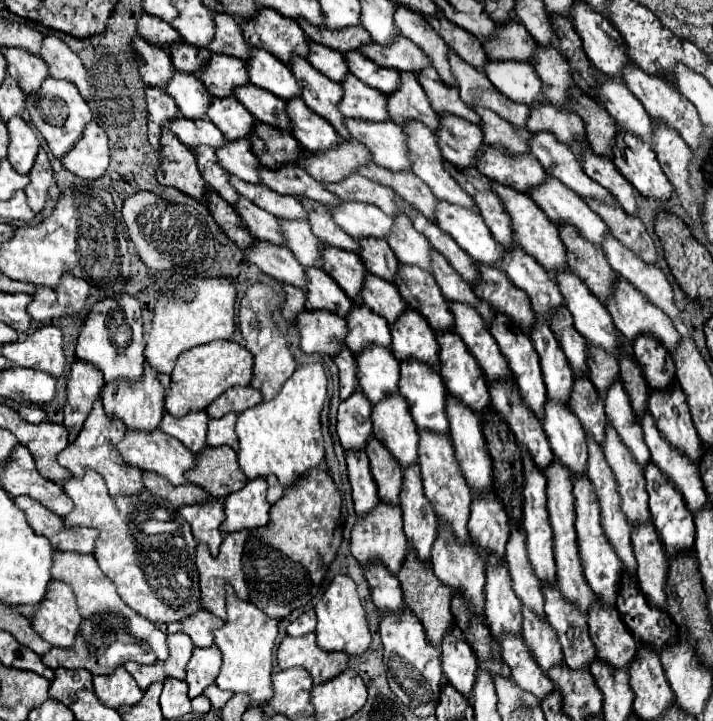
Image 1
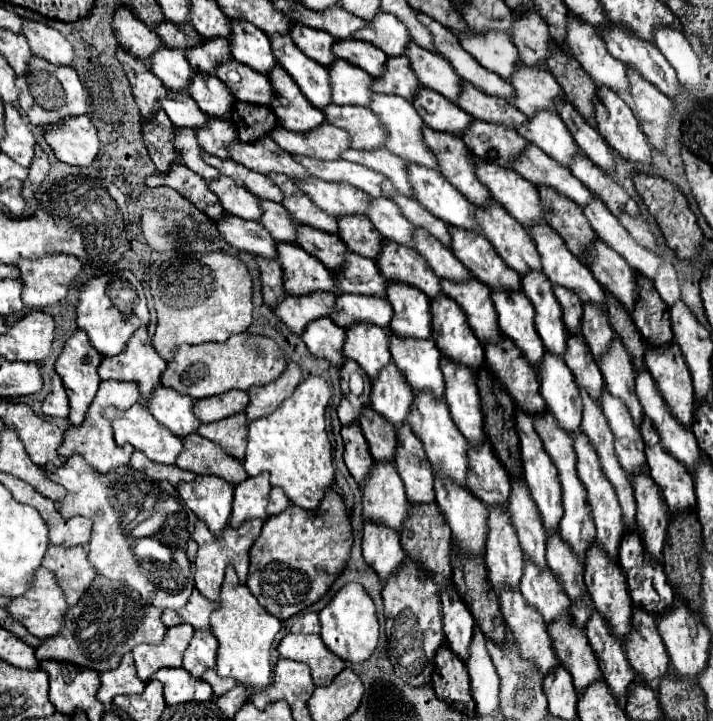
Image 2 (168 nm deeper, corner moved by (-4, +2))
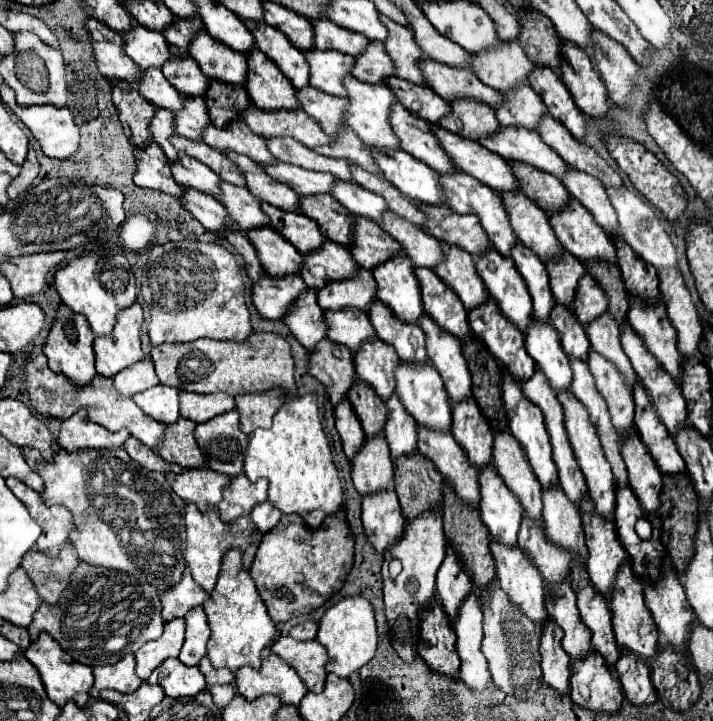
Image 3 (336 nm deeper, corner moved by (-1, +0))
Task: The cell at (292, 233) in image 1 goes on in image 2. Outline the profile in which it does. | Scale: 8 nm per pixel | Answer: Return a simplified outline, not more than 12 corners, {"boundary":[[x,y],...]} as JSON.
{"boundary":[[260,201],[260,223],[278,243],[296,243],[298,223],[284,205]]}

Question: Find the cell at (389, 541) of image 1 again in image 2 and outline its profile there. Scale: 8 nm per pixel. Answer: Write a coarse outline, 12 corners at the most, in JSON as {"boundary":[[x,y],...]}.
{"boundary":[[392,463],[362,485],[364,521],[402,533],[410,503]]}

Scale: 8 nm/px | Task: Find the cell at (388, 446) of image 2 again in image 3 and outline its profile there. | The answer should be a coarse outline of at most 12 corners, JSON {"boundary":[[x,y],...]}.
{"boundary":[[361,379],[347,391],[367,437],[383,431],[387,407]]}

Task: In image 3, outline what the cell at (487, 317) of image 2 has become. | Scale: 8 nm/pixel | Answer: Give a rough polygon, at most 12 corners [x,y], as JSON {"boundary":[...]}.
{"boundary":[[443,247],[435,273],[465,309],[487,301],[485,285],[467,251]]}

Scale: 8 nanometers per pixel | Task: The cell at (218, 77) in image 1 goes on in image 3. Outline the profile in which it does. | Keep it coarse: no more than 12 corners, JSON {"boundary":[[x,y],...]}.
{"boundary":[[175,19],[171,31],[163,31],[173,55],[189,55],[189,41],[201,19]]}

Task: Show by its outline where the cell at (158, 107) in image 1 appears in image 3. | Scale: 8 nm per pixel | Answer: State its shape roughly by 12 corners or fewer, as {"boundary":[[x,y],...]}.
{"boundary":[[87,19],[99,73],[137,83],[141,71],[125,55],[123,37]]}

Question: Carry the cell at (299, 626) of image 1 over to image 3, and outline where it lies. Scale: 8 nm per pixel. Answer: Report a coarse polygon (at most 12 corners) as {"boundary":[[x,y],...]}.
{"boundary":[[299,623],[289,635],[299,641],[317,637],[317,623]]}

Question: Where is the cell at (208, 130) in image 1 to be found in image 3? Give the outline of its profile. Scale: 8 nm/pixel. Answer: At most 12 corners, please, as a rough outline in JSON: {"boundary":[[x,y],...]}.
{"boundary":[[161,69],[141,71],[139,93],[177,113],[183,97]]}

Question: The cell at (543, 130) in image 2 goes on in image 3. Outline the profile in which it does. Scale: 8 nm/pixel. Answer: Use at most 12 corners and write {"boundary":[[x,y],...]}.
{"boundary":[[529,85],[503,95],[495,115],[505,127],[535,131],[545,103]]}

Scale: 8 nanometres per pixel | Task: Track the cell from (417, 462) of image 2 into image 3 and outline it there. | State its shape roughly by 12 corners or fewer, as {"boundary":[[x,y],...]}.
{"boundary":[[395,393],[383,431],[393,459],[417,449],[417,423]]}

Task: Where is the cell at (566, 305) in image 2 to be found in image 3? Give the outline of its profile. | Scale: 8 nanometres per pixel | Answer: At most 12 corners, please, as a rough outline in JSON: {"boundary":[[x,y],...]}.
{"boundary":[[563,251],[559,263],[545,263],[555,301],[571,307],[583,263]]}

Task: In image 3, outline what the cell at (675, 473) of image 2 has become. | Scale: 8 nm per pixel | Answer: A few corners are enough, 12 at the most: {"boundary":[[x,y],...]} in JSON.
{"boundary":[[633,387],[635,425],[663,475],[685,463],[647,393]]}

